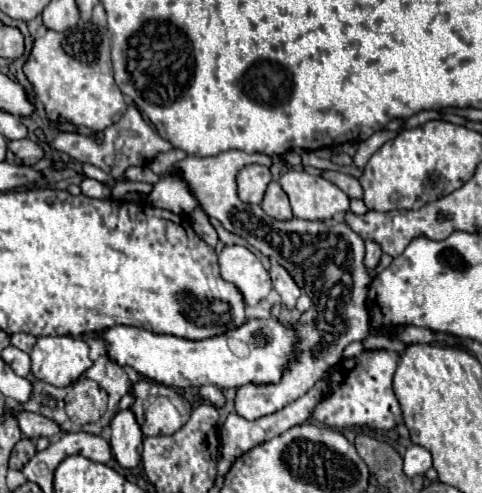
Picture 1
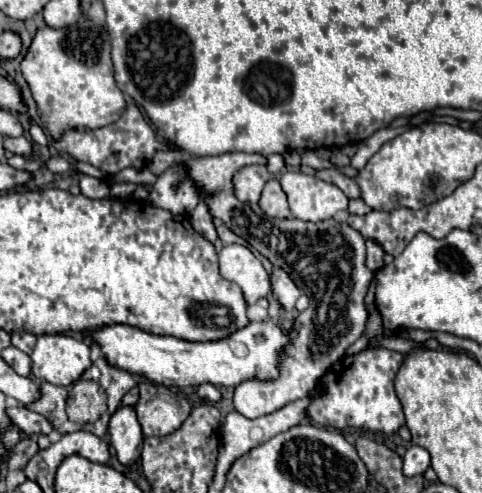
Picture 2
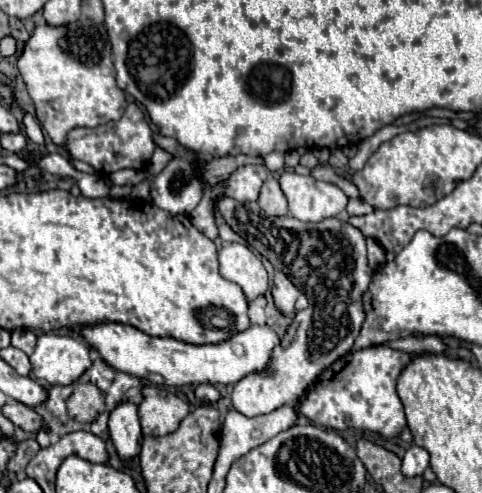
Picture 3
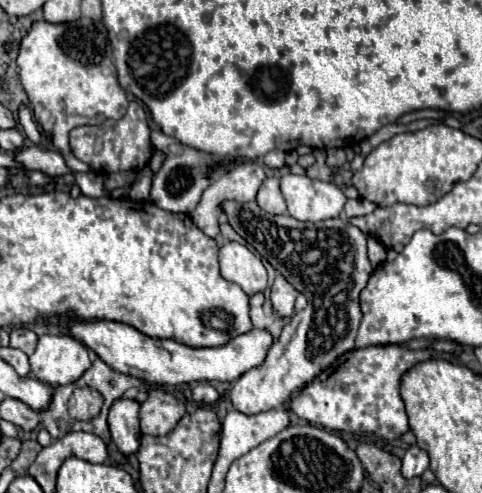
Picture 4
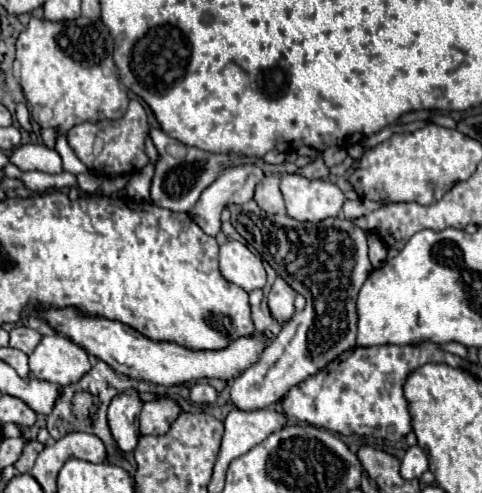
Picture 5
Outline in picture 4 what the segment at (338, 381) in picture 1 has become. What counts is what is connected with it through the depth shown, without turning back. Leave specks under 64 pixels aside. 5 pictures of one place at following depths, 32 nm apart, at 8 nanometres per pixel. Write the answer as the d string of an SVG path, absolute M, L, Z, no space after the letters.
M392 344L354 348L338 356L334 364L324 368L304 388L294 392L288 402L288 410L294 416L326 430L376 434L384 440L398 440L404 432L410 430L406 408L400 396L400 380L412 366L424 360L458 362L456 356L448 352L436 352L432 348L410 350Z

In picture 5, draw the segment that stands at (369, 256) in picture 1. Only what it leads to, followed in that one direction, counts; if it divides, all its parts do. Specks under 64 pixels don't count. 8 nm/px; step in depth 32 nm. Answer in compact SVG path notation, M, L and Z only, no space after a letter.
M368 234L368 246L370 246L370 262L374 268L378 268L384 260L386 260L386 254L388 254L388 248L386 244L380 240L378 234Z

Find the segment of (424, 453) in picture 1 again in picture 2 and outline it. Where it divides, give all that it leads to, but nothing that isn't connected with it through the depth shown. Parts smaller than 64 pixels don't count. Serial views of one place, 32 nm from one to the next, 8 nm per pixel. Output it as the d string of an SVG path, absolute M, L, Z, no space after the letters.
M410 446L404 454L404 474L406 476L416 476L424 474L426 468L430 466L430 454L422 446Z

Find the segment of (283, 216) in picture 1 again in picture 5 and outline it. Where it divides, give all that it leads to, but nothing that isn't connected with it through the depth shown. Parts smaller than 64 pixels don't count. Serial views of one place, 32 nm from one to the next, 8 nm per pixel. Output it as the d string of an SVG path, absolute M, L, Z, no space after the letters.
M268 174L258 182L256 192L254 192L254 200L264 212L270 212L270 214L284 212L284 198L282 198L278 184L280 184L278 174Z

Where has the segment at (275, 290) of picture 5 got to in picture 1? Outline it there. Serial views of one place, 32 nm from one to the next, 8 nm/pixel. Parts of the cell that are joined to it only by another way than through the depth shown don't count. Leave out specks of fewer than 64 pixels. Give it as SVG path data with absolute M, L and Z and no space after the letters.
M272 266L270 268L270 278L272 278L272 286L274 290L280 294L282 298L282 304L286 308L294 308L298 296L300 296L300 288L296 286L296 282L292 280L292 276L280 268L280 266Z

